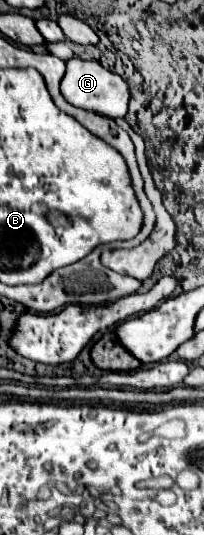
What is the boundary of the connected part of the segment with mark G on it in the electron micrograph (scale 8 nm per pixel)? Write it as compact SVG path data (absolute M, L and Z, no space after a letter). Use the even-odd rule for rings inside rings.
M69 60L67 62L67 72L61 80L61 94L63 98L83 110L101 114L105 118L123 118L127 114L127 104L129 104L129 88L127 82L109 70L105 70L99 62L85 62L85 60Z

